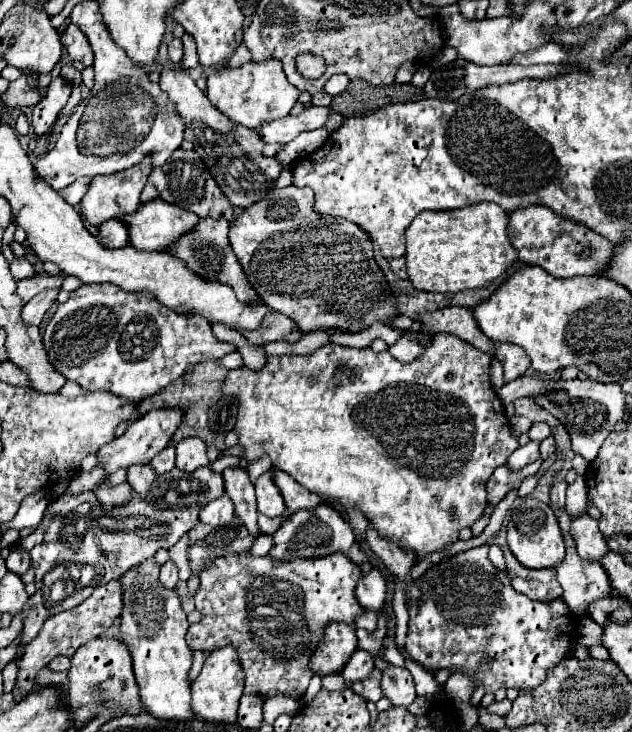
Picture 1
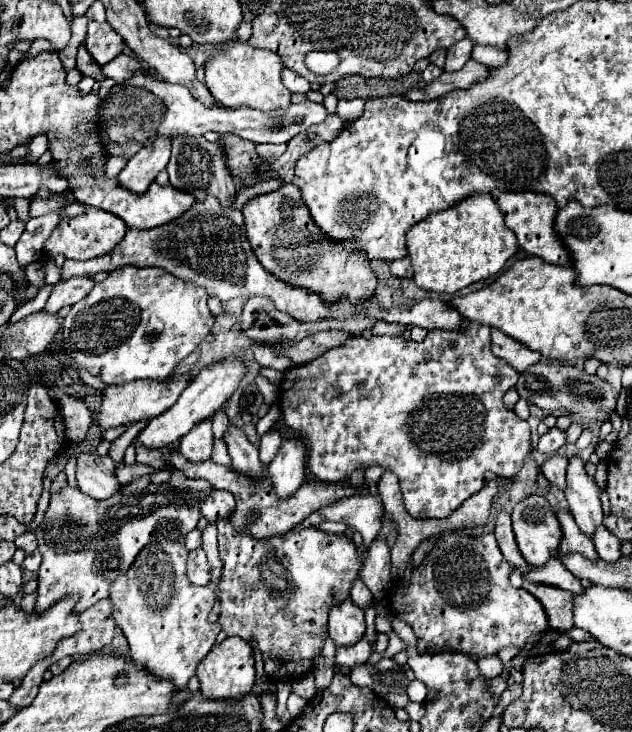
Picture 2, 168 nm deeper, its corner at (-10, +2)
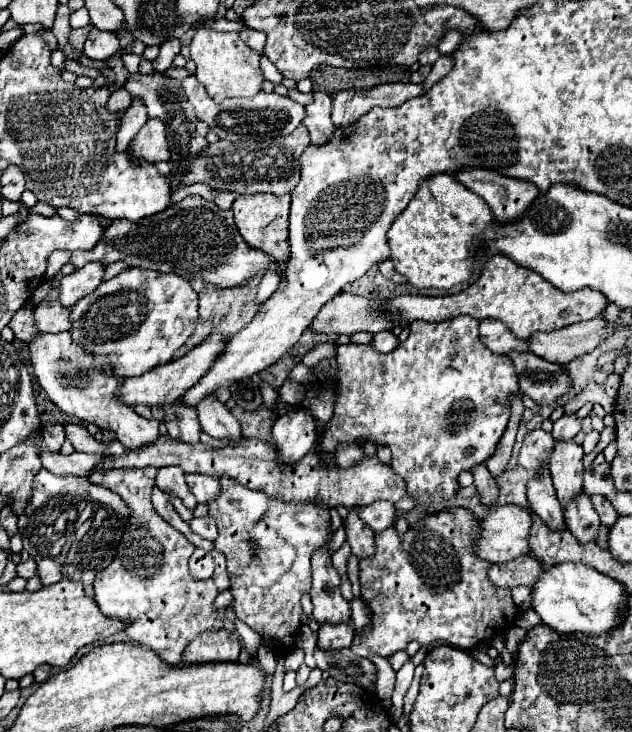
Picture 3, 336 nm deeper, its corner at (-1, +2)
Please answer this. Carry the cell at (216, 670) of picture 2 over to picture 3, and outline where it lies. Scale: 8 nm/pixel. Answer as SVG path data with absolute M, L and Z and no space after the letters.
M211 630L197 636L183 652L183 662L187 664L207 664L207 662L237 662L241 652L239 634L229 630Z

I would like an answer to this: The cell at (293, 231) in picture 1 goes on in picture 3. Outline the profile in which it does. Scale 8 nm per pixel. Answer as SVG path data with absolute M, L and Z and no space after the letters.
M253 194L253 196L239 196L233 202L235 224L251 248L257 248L273 258L273 262L289 262L291 246L289 246L289 194L275 196L275 194Z

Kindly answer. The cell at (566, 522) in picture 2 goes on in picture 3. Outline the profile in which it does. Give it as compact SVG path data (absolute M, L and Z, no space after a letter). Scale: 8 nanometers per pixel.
M549 472L537 474L527 482L527 498L531 504L531 510L551 528L551 530L565 530L565 518L563 508L555 496L555 488L551 482Z

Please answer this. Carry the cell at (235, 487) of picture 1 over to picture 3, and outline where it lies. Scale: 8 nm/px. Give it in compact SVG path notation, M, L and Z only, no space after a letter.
M207 396L197 406L199 422L203 432L213 438L225 438L229 442L241 440L241 426L239 420L221 404L215 396Z

